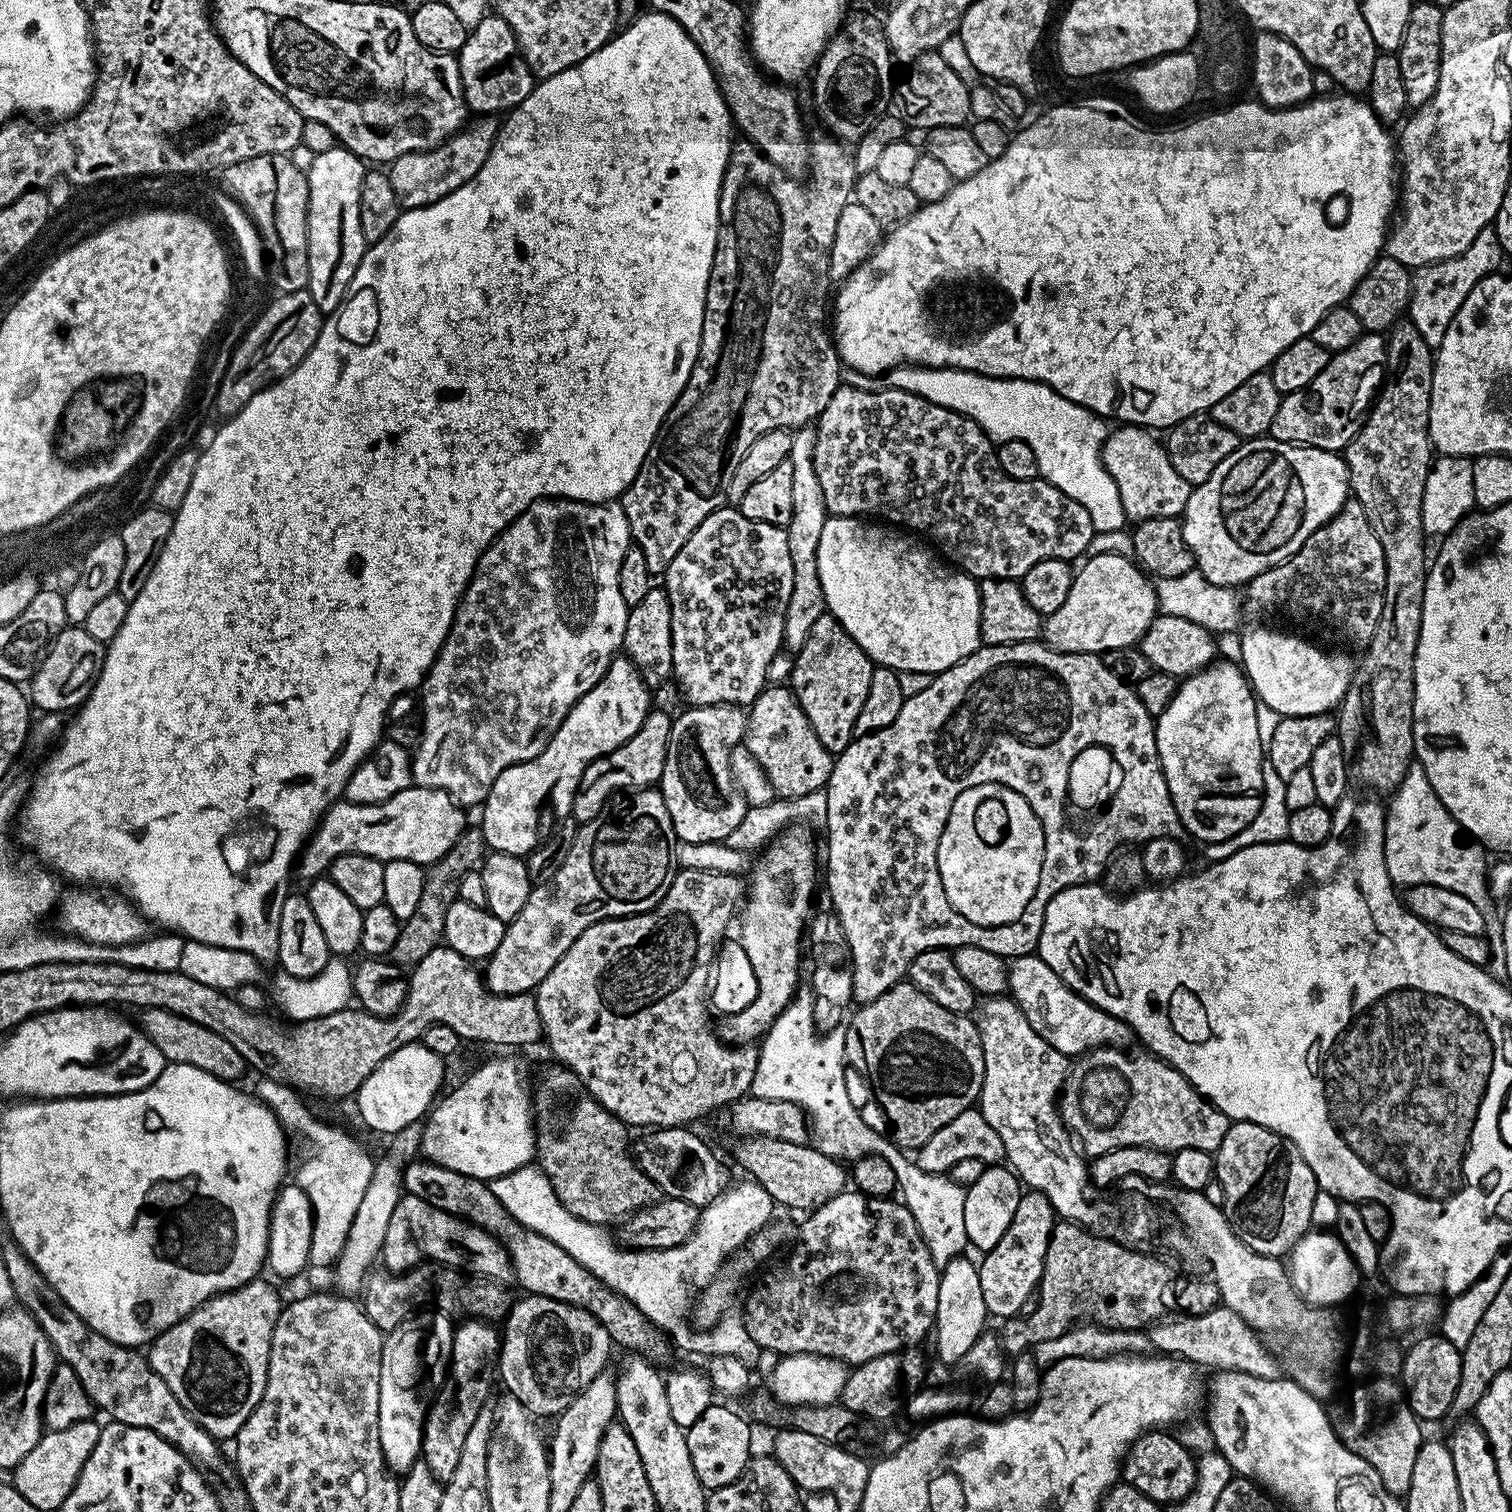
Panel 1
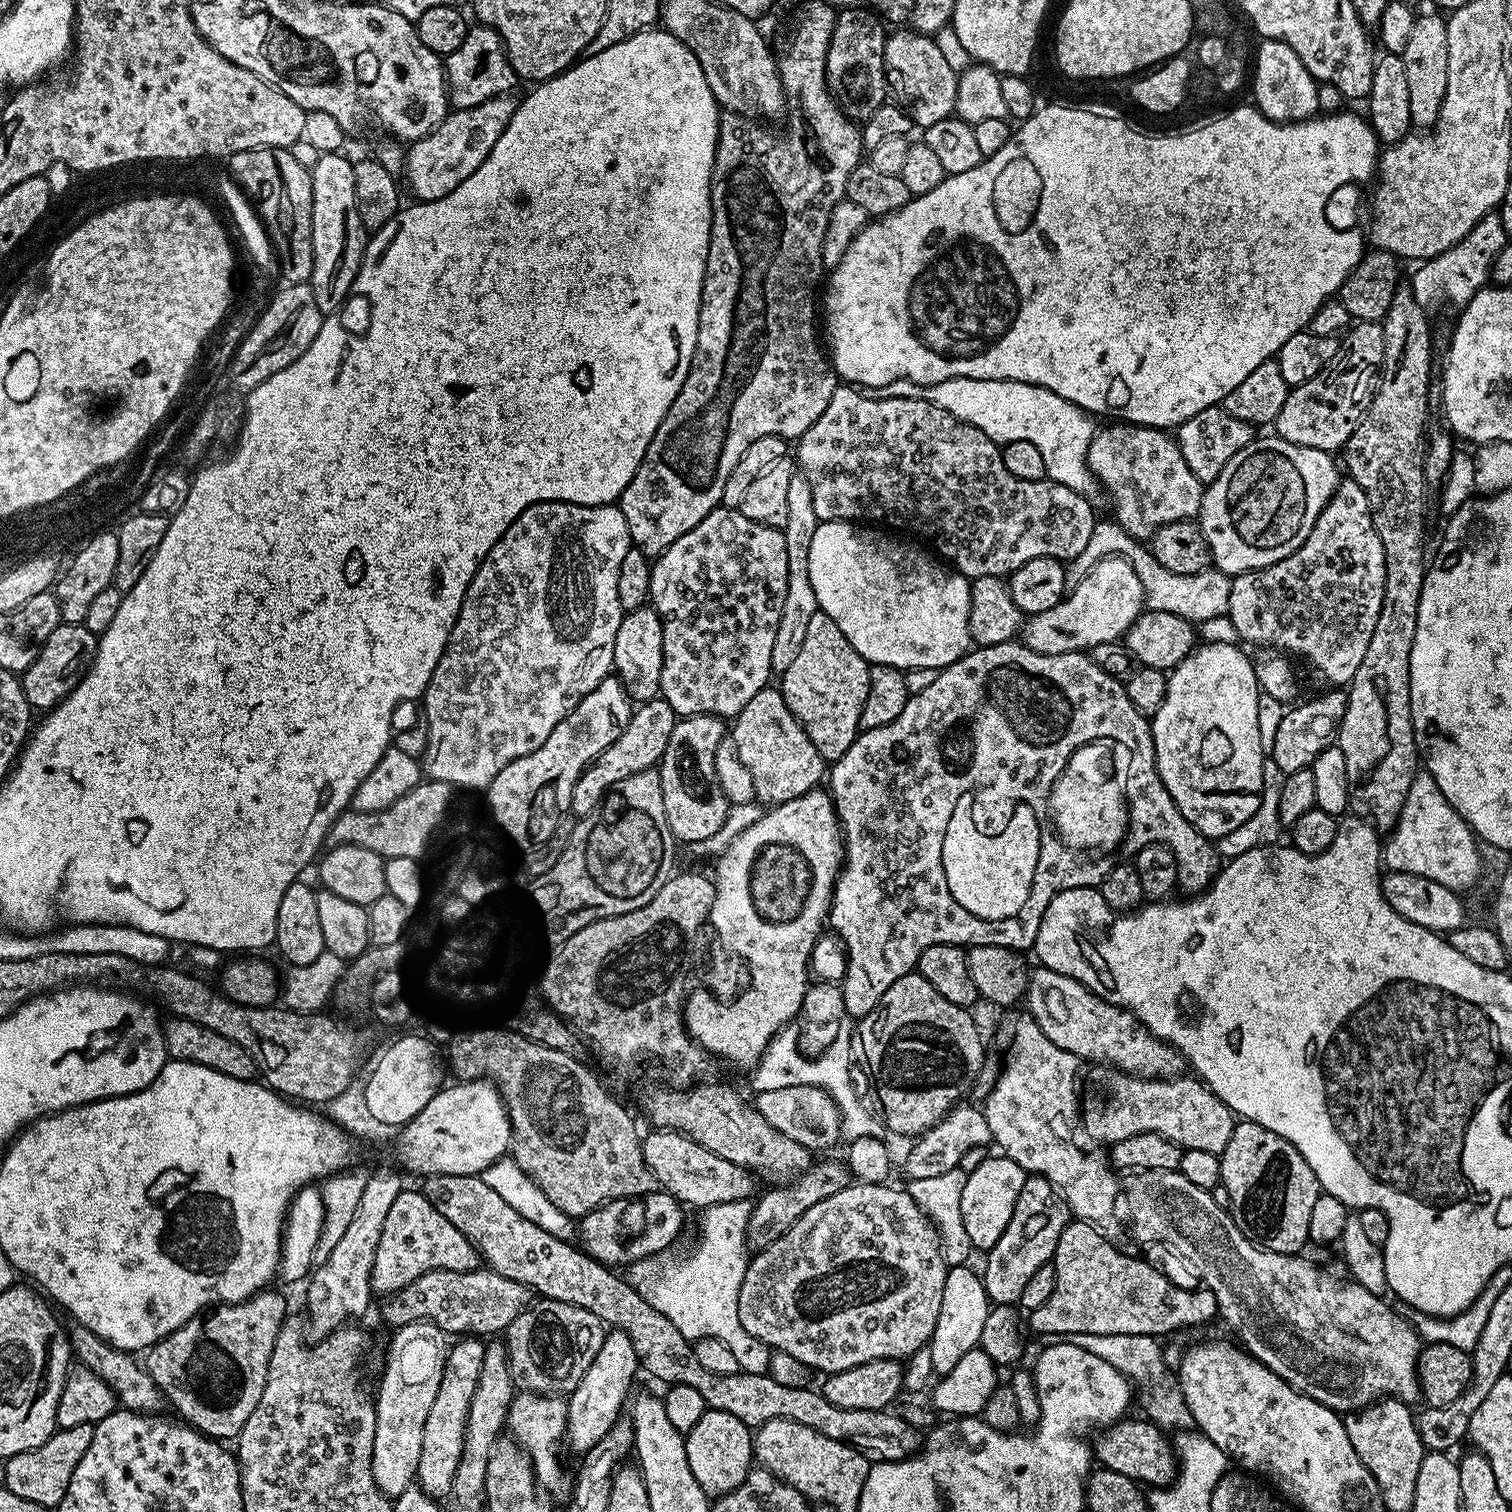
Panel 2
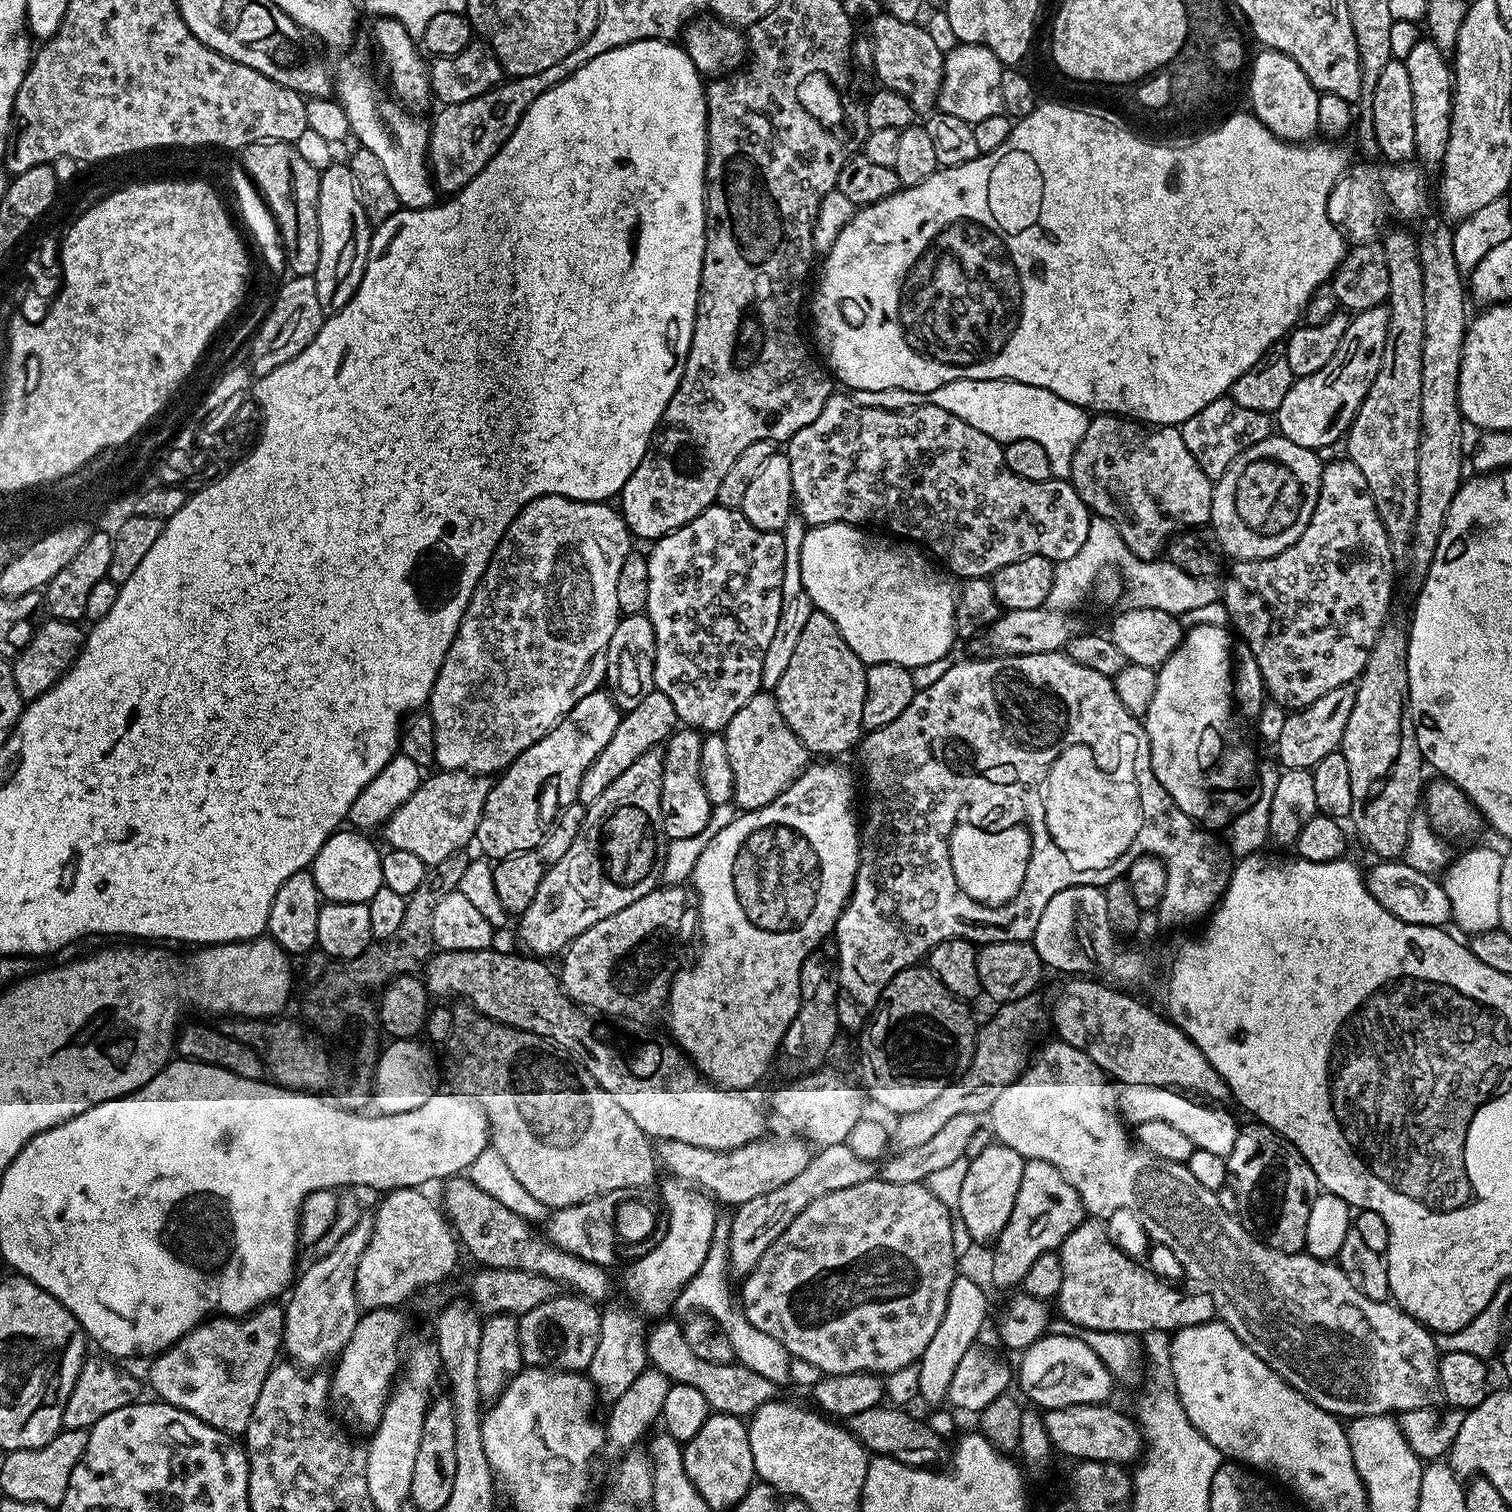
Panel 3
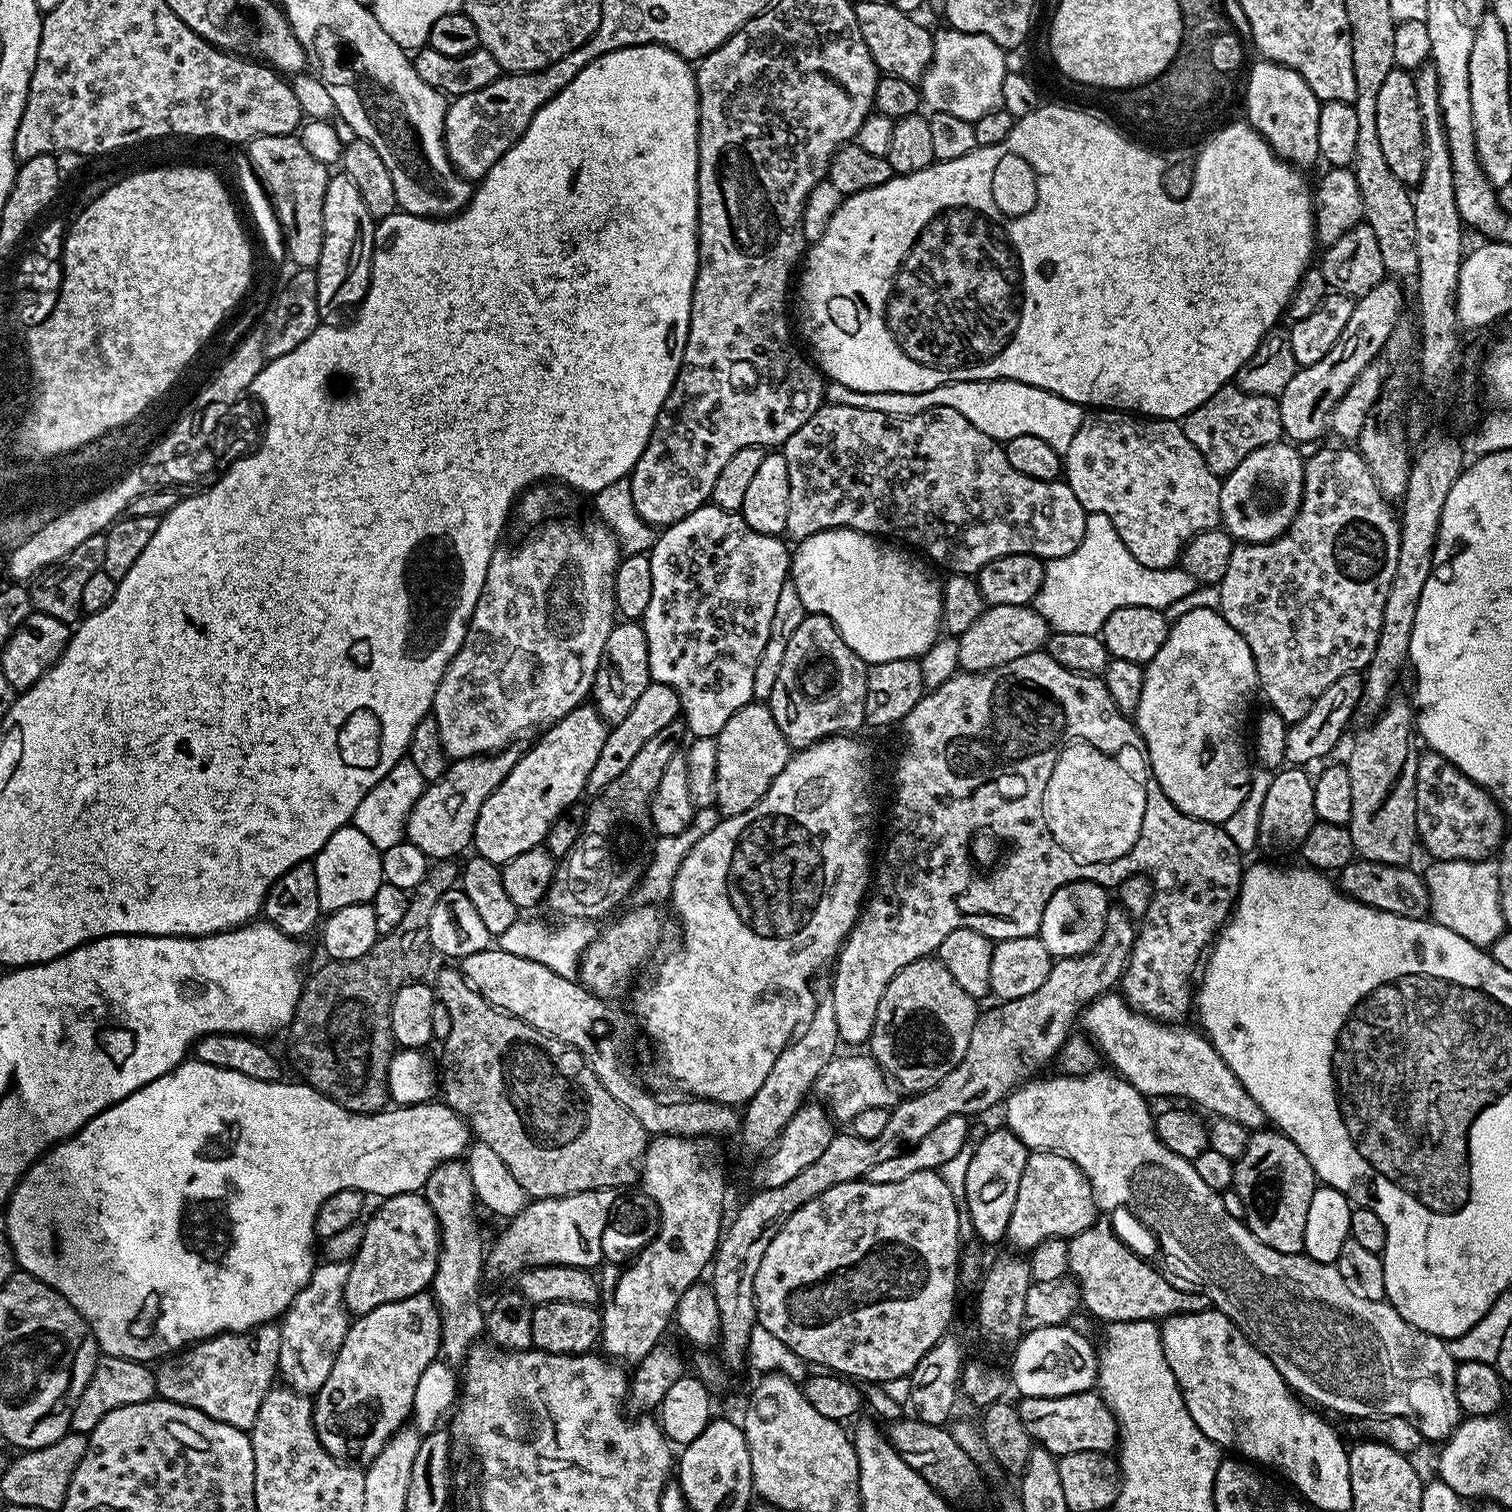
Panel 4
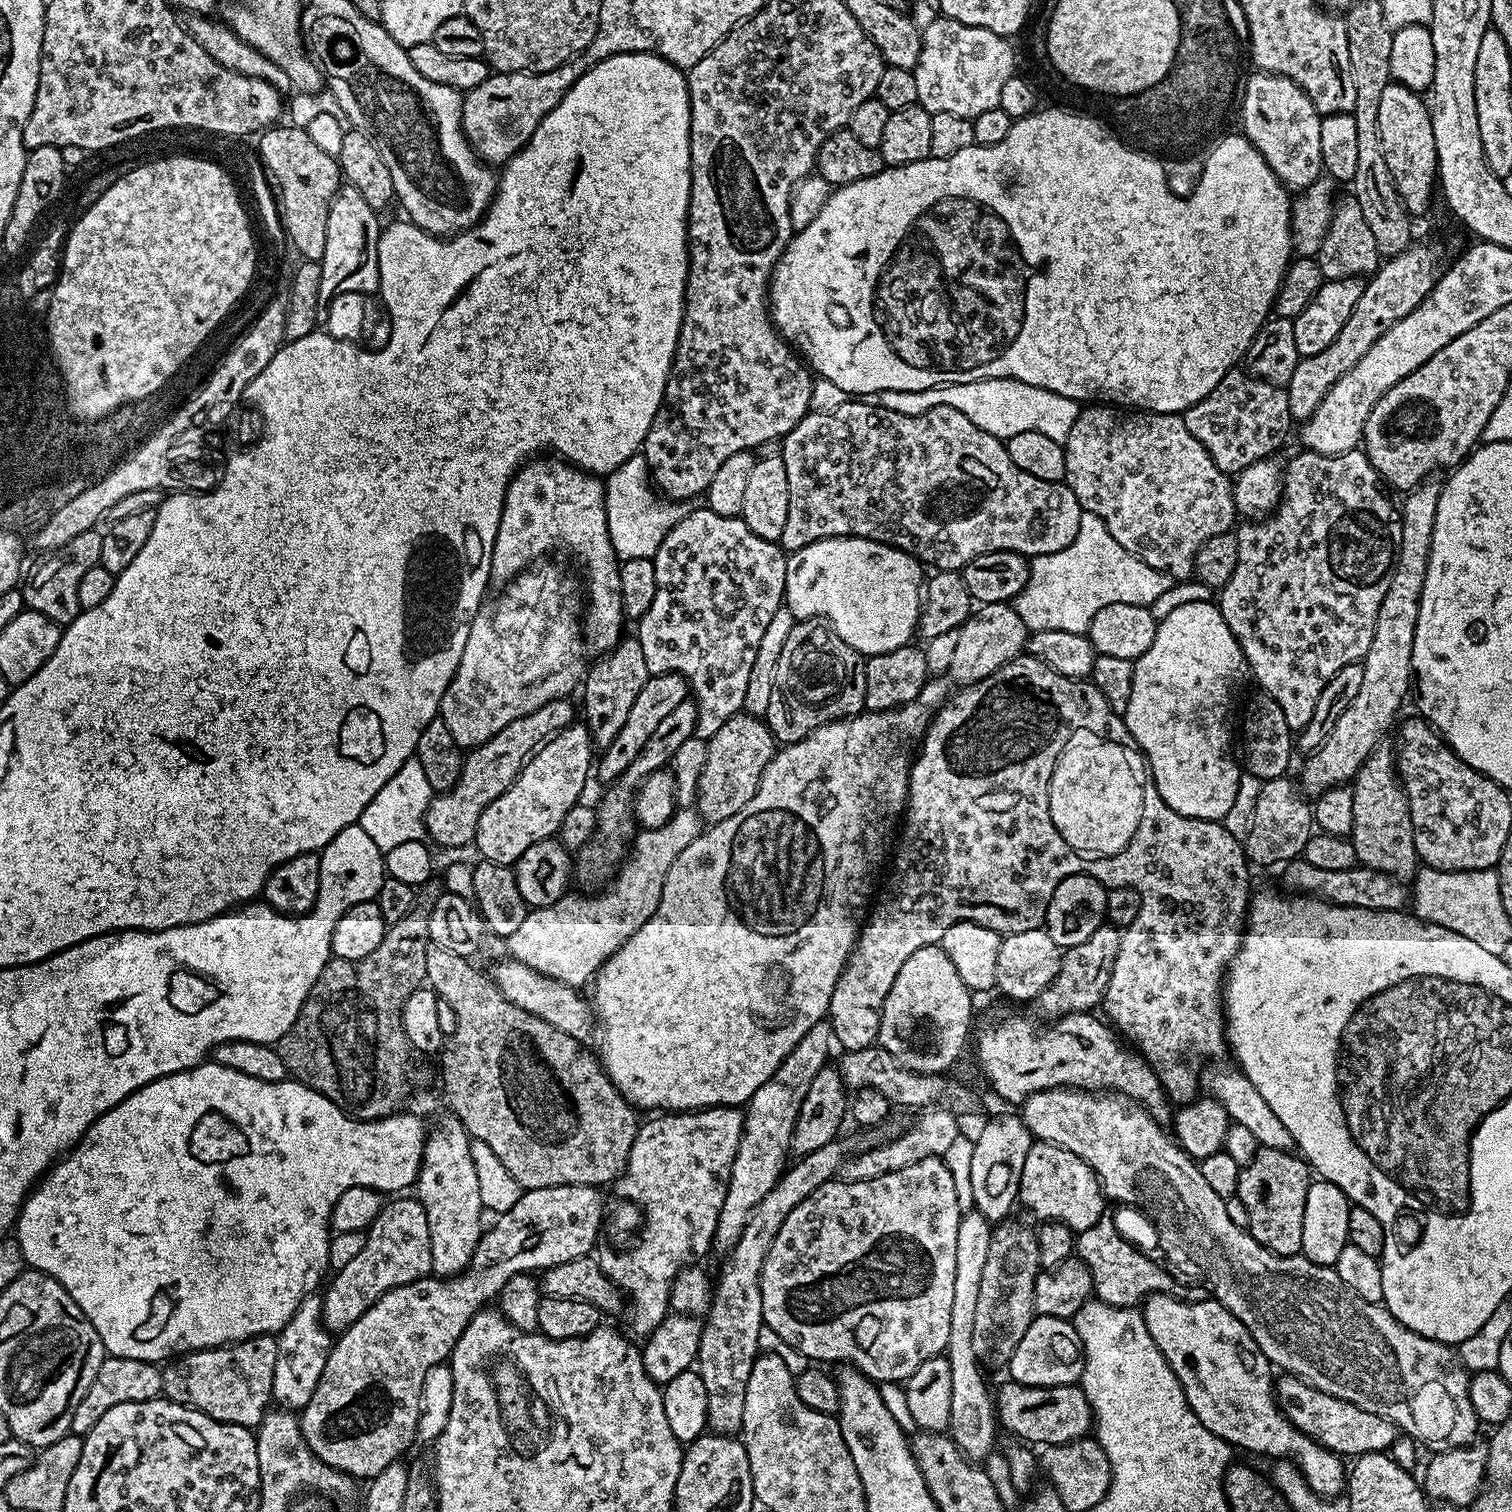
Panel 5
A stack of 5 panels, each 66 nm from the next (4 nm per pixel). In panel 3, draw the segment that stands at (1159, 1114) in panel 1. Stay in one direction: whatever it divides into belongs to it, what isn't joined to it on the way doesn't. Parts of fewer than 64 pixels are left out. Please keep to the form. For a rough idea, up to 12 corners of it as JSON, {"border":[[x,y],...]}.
{"border":[[1123,1085],[1129,1125],[1170,1122],[1193,1149],[1227,1158],[1241,1125],[1175,1088]]}

